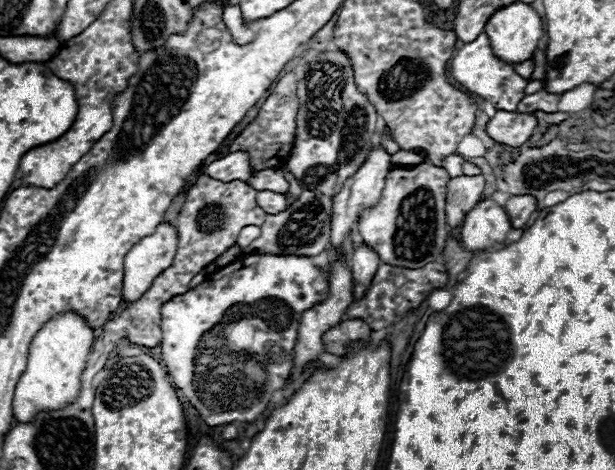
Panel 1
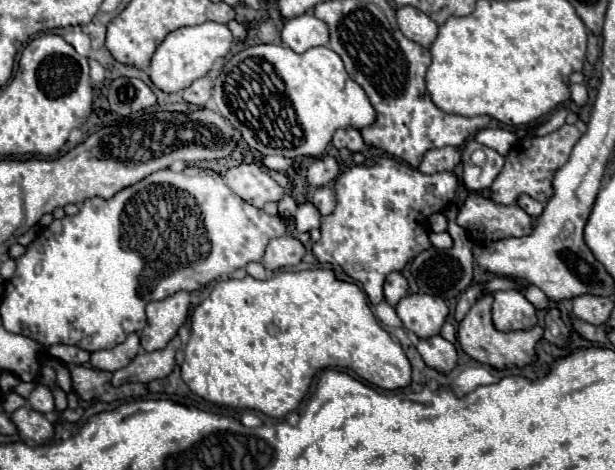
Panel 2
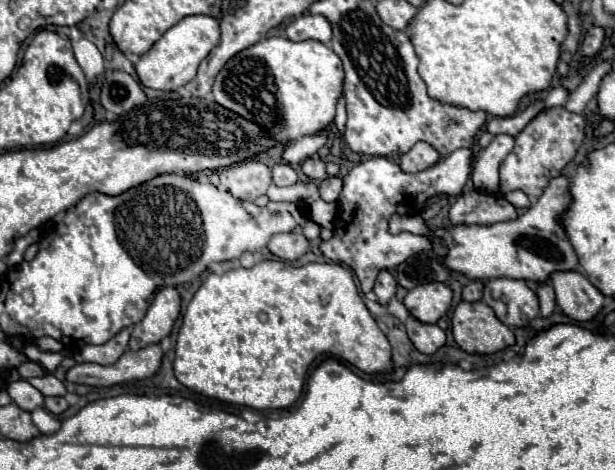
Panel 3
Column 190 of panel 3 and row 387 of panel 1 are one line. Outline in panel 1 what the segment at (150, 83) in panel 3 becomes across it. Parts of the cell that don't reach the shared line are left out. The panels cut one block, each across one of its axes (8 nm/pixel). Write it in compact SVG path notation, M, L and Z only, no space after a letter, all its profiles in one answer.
M64 312L64 314L56 314L54 318L50 318L32 338L30 348L28 348L28 366L26 372L20 376L18 384L16 384L16 392L14 392L14 416L16 420L32 420L32 416L36 416L36 412L40 412L40 408L60 408L60 404L70 404L78 392L80 392L80 372L84 370L88 352L92 350L94 344L94 330L88 326L88 322L76 314L76 312Z

